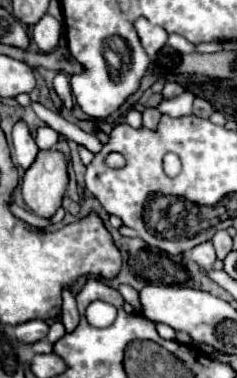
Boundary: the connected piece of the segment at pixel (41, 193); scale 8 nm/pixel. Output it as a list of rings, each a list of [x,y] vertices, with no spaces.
[[[38,151],[22,177],[22,197],[40,217],[52,217],[68,189],[68,161],[62,151]]]

